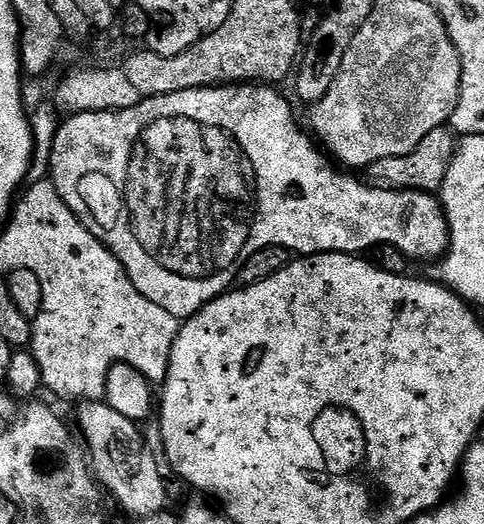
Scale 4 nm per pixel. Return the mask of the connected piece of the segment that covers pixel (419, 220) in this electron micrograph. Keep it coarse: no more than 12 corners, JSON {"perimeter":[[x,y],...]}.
{"perimeter":[[269,85],[70,114],[58,199],[179,321],[260,251],[415,261]]}

